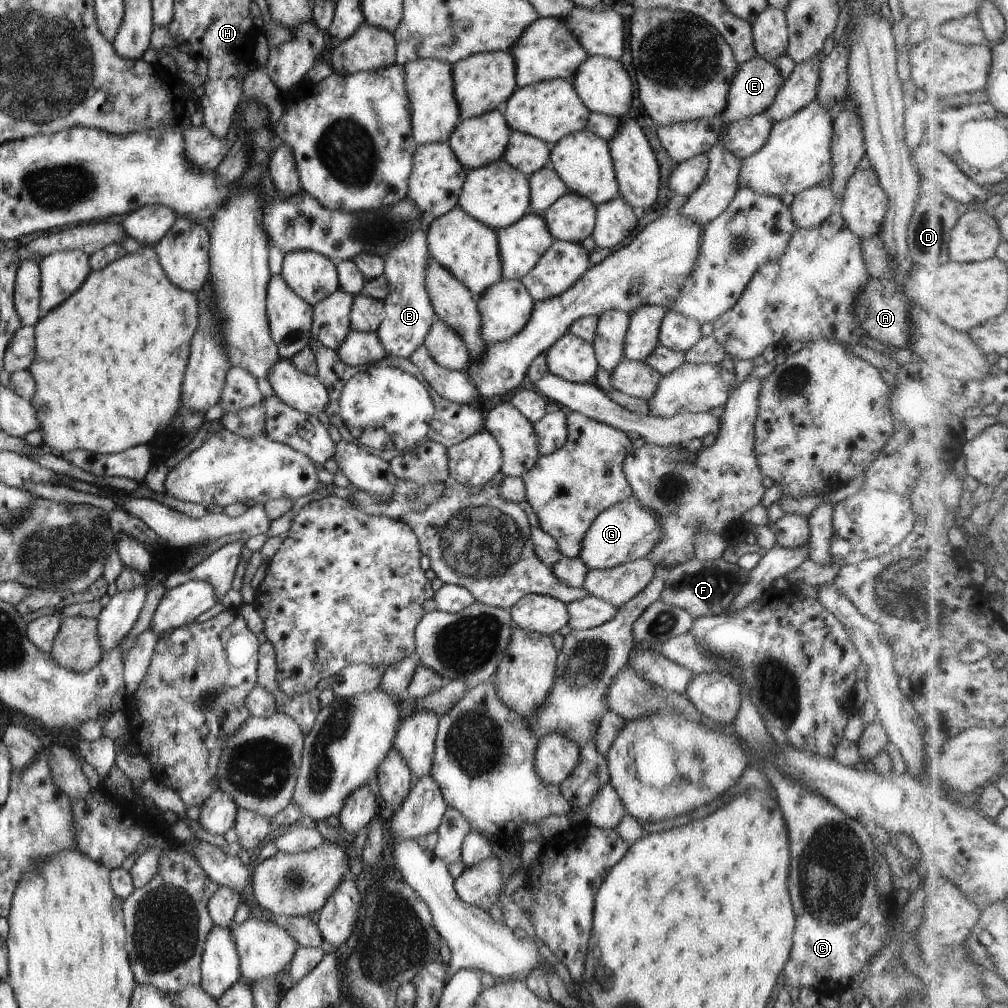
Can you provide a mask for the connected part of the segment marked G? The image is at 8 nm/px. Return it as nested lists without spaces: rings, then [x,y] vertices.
[[[630,495],[595,516],[587,528],[578,558],[589,569],[609,569],[619,564],[645,558],[661,540],[661,528],[653,512],[649,512],[635,496]]]

